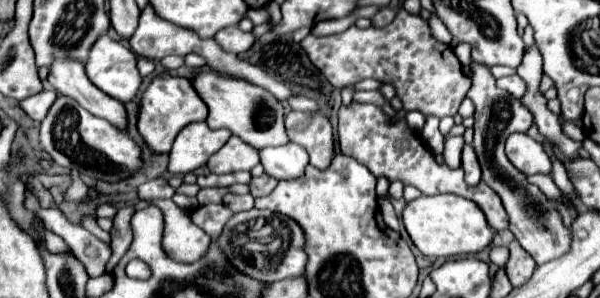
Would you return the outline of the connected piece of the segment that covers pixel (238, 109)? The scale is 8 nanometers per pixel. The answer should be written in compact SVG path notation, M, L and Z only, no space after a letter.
M213 71L197 75L197 79L193 79L193 85L209 107L207 125L211 129L225 127L259 151L265 147L279 147L289 143L289 137L285 135L285 127L283 127L283 107L269 91L257 85L249 85L245 81L221 77L219 73Z

